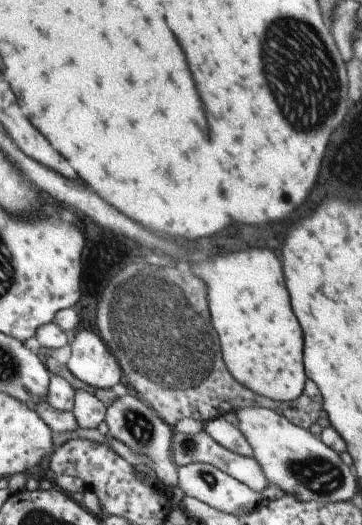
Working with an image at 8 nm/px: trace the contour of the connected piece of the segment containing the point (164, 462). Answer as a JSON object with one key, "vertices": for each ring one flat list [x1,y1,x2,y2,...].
{"vertices":[[129,391,122,397,115,398,106,406,105,421,108,432,122,444,126,444,130,450,134,450,140,456,148,456,152,460,153,471,166,487,175,487,179,484,177,479,177,466,171,457,173,426,164,422,154,408,150,408,140,396]]}

